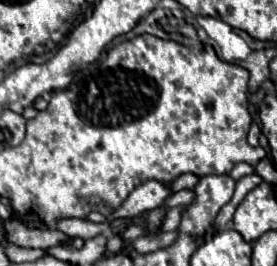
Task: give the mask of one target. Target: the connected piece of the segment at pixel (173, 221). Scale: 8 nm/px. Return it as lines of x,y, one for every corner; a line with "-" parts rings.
176,206
176,208
168,208
168,214
164,218
164,224
162,224
162,232
172,232
180,226
180,216
184,214
184,208
186,206

